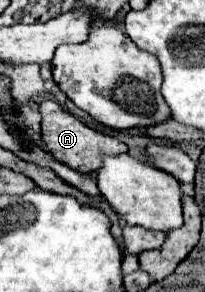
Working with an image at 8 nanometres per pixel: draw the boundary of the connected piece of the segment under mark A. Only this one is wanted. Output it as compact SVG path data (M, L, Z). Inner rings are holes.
M43 101L39 107L39 113L43 117L41 121L41 139L45 145L45 151L49 151L57 161L81 171L81 173L91 173L101 169L101 155L121 155L127 153L127 145L117 141L111 135L103 135L85 123L81 123L77 117L71 113L63 111L55 101Z

